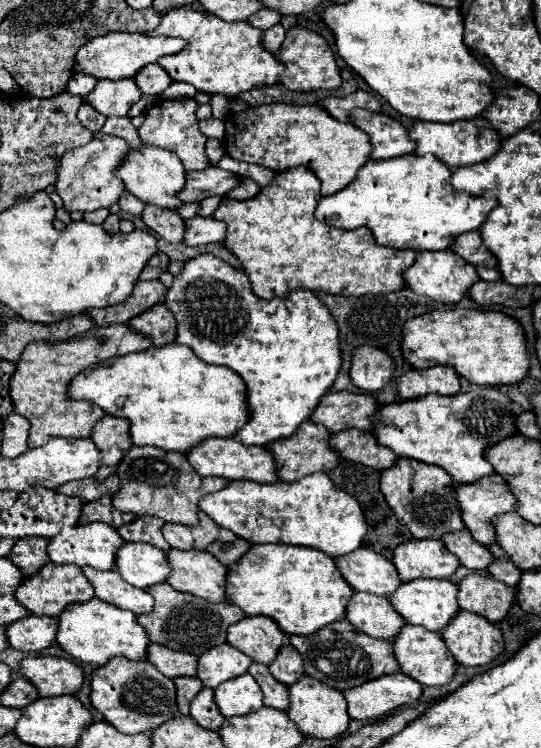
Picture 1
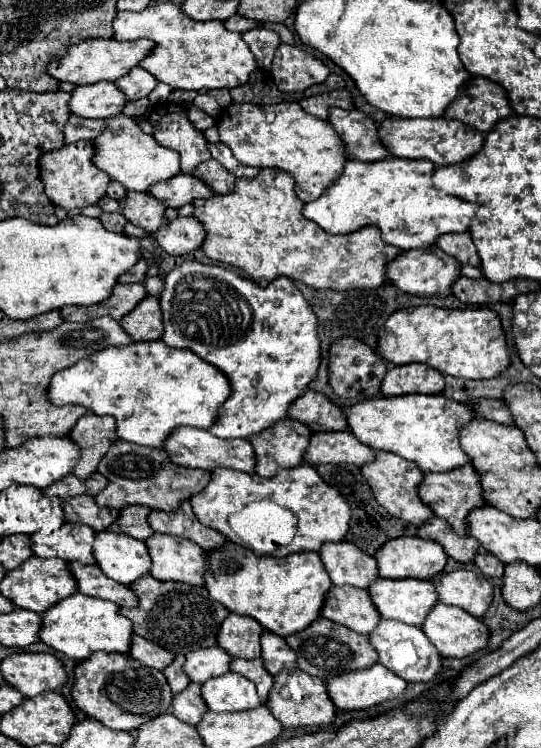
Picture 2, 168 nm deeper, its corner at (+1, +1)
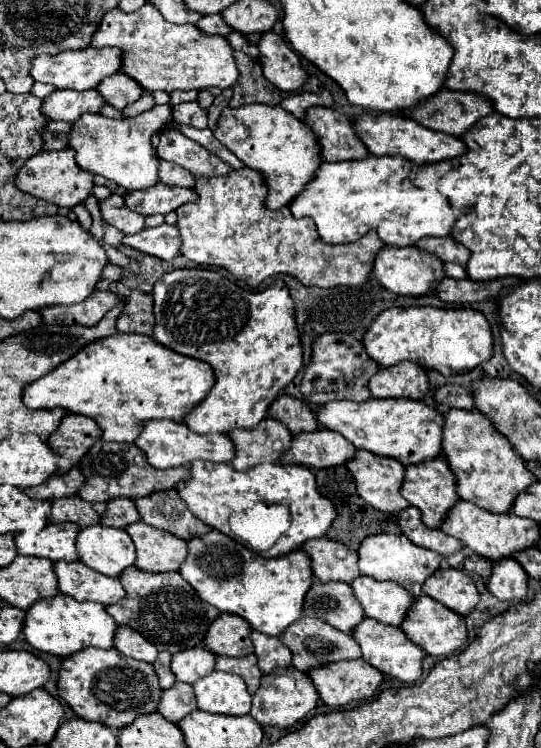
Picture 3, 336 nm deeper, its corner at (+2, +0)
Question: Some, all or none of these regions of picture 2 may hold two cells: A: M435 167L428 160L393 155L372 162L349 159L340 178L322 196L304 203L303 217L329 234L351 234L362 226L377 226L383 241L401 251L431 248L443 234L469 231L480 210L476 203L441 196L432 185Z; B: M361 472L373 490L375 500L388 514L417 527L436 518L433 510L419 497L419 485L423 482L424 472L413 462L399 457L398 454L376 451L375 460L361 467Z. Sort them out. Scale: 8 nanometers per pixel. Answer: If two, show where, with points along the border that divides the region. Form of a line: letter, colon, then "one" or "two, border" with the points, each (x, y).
A: one
B: one

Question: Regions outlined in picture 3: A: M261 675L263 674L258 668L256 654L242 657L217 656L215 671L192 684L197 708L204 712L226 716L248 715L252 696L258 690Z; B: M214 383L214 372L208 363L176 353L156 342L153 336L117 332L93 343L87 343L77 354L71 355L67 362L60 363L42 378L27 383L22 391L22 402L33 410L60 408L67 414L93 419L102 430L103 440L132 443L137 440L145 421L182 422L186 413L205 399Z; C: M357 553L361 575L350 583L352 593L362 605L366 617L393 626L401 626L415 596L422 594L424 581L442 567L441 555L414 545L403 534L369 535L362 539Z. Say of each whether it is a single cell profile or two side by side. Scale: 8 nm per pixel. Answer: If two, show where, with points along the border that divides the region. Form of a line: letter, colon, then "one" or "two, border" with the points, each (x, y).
A: two, border (215, 670), (237, 674), (251, 696)
B: one
C: two, border (361, 575), (366, 574), (378, 580), (392, 580), (403, 586), (414, 596)

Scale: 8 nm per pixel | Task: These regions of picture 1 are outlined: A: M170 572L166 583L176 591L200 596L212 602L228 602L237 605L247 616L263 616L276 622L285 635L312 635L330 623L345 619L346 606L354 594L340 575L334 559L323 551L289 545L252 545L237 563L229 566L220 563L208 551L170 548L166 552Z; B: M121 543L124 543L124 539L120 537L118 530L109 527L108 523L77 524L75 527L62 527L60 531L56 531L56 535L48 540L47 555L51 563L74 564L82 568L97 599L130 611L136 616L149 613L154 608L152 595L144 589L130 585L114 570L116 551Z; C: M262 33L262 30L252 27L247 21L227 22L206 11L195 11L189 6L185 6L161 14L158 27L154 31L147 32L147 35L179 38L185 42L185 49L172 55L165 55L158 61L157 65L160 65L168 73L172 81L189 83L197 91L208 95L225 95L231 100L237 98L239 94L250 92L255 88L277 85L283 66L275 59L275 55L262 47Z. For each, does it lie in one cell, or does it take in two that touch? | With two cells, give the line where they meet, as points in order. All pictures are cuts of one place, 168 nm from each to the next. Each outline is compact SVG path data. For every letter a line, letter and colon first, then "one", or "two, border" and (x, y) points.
A: two, border (227, 566), (226, 582), (224, 584), (224, 594), (227, 601)
B: two, border (82, 568), (84, 566), (91, 566), (100, 570), (113, 570)
C: one

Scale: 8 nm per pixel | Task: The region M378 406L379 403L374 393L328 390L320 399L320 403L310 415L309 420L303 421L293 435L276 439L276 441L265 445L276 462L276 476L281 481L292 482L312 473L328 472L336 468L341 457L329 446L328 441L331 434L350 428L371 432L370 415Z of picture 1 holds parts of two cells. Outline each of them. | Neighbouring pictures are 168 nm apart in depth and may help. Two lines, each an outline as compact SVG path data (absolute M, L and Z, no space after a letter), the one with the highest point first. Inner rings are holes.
M331 389L320 399L309 421L321 424L331 434L350 428L371 432L370 415L378 406L374 393Z
M307 420L298 426L293 435L267 443L265 447L276 462L276 476L279 480L292 482L312 473L328 472L336 468L341 457L330 448L328 443L330 437L331 433L326 427Z

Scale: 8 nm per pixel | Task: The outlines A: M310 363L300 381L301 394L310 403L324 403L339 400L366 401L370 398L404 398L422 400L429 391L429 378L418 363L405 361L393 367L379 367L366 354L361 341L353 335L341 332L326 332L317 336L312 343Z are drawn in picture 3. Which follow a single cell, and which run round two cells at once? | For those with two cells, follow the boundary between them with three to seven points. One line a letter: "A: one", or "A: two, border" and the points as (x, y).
A: two, border (379, 367), (367, 382), (371, 397)

